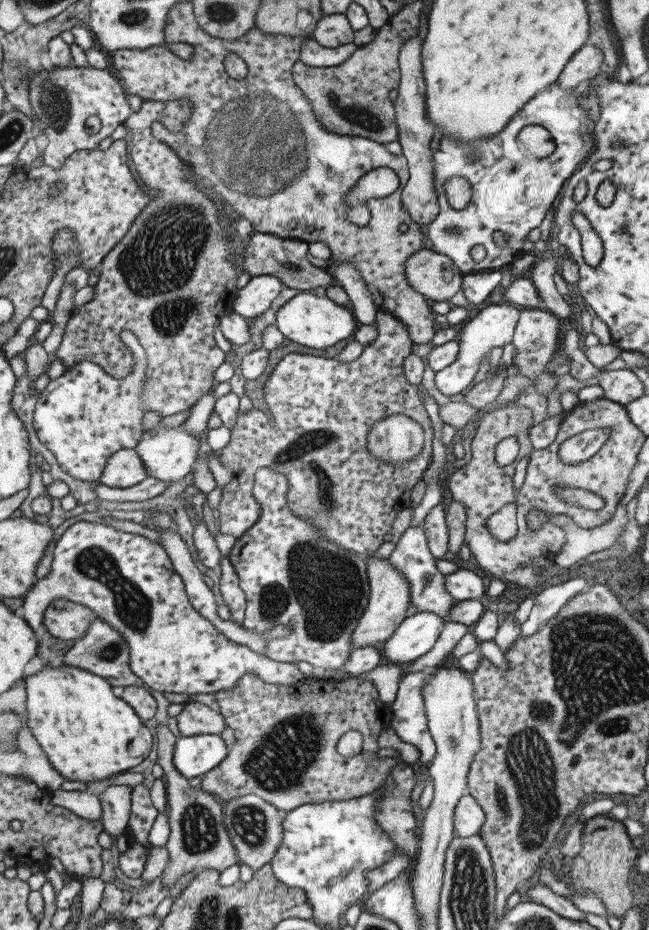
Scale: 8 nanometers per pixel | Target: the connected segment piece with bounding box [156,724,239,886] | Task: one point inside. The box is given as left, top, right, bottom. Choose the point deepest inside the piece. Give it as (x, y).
(198, 840)

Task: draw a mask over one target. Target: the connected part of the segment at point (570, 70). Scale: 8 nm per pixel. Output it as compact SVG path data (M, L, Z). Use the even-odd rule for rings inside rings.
M588 44L580 48L566 64L558 78L558 86L565 90L581 88L589 84L596 74L600 73L600 66L604 62L604 53L596 45Z

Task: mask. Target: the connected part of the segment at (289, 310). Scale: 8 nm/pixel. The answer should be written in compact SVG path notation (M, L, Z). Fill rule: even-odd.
M299 292L286 302L277 313L275 326L286 339L310 349L321 349L322 353L328 347L350 339L358 328L356 318L346 307L335 304L322 293L315 292Z

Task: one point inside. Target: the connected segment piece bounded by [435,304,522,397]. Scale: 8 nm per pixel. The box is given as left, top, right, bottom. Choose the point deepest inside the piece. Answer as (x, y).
(495, 326)

